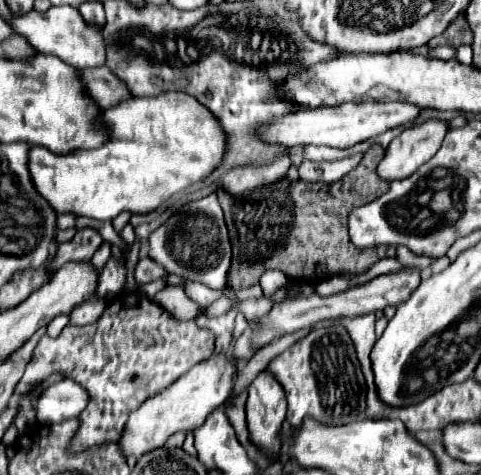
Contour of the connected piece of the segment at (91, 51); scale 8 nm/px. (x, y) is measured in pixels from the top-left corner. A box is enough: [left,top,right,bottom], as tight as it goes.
[10,5,106,69]

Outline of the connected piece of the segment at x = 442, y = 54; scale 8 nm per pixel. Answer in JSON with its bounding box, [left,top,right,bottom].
[429,46,456,60]

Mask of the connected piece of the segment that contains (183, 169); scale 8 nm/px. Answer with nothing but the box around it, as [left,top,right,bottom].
[30,93,228,219]

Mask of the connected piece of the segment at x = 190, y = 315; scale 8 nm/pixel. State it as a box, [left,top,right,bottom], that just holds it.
[153,284,200,321]

